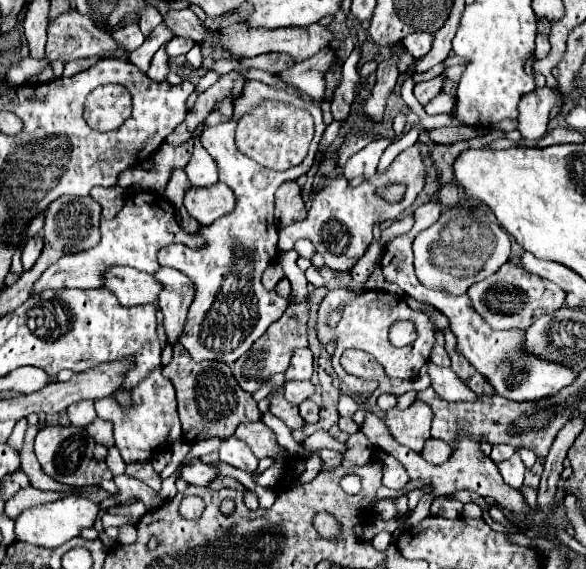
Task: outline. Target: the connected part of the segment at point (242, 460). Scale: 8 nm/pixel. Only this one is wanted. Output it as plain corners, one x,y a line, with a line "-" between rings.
234,435
228,437
220,449
218,449
218,455
220,455
220,461
228,463
228,465
234,465
246,473
252,473
256,471
258,467
258,459
254,457
254,453
248,449
246,443
242,443
240,439
236,439

